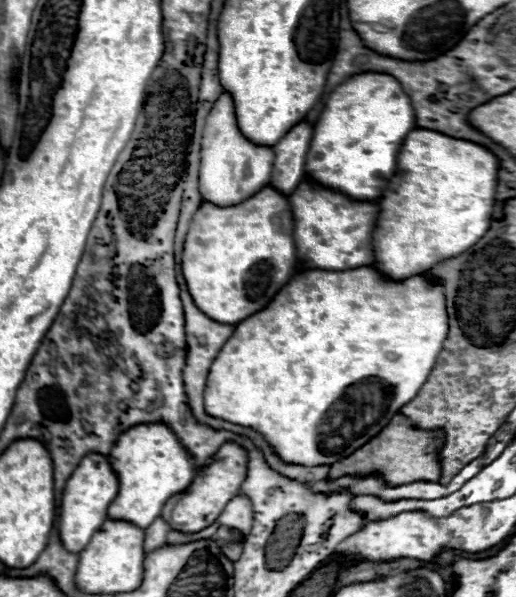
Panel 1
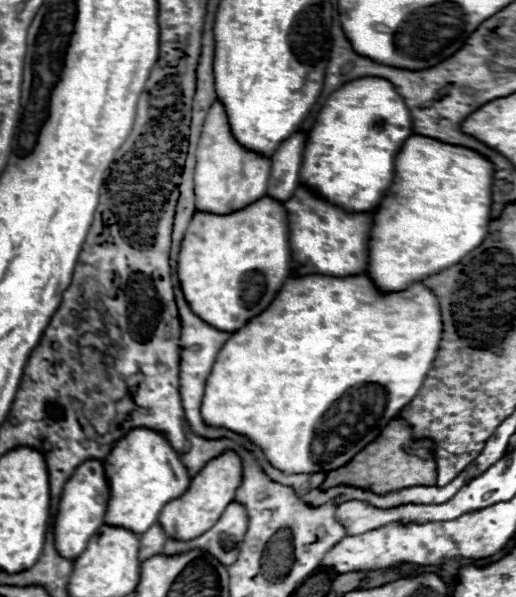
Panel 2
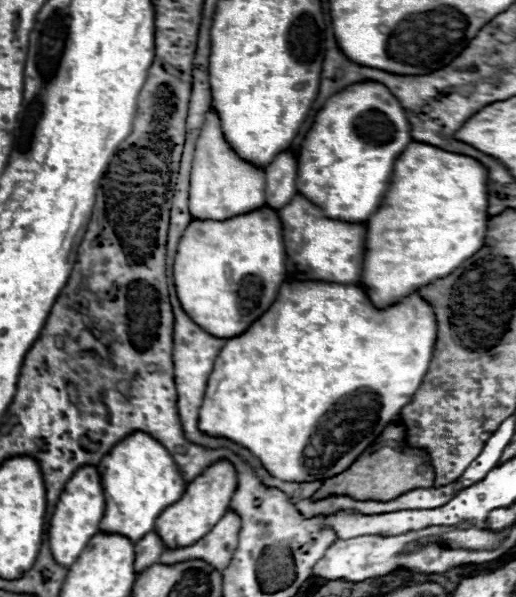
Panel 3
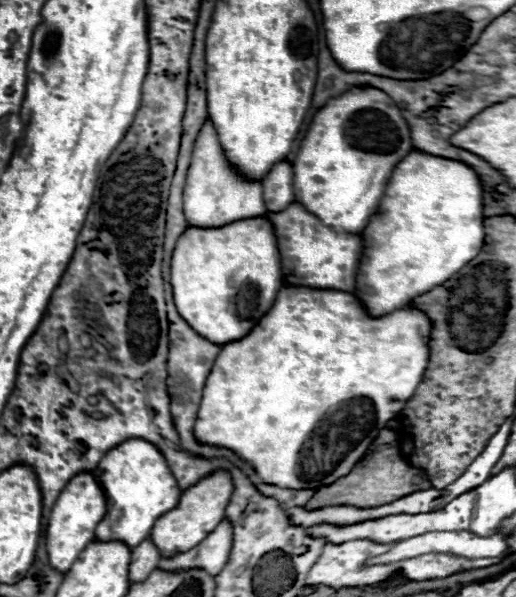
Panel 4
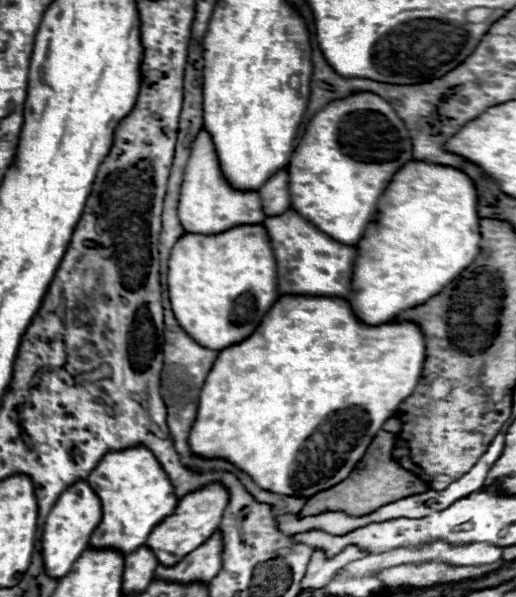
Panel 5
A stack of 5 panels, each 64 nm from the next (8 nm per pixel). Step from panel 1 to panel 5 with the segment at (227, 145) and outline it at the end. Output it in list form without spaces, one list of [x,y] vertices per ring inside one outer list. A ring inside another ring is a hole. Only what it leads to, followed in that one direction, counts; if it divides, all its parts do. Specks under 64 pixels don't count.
[[[202,128],[192,144],[190,160],[184,170],[182,194],[180,194],[180,222],[186,232],[194,234],[216,234],[236,224],[258,224],[264,222],[264,210],[258,190],[236,190],[228,184],[222,174],[216,148],[210,134]]]

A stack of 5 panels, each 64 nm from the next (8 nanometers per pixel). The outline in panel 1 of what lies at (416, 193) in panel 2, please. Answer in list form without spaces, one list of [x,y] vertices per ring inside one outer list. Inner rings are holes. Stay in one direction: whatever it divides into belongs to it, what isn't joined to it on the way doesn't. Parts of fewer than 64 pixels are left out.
[[[414,128],[408,132],[400,148],[392,184],[388,184],[388,192],[394,192],[396,196],[384,196],[380,202],[380,216],[376,220],[376,232],[372,238],[376,248],[374,264],[378,270],[394,280],[402,280],[426,272],[436,262],[446,260],[448,256],[458,256],[464,252],[464,248],[476,244],[476,240],[480,240],[480,236],[484,236],[484,232],[490,228],[496,202],[496,184],[498,158],[488,148],[426,128]]]

